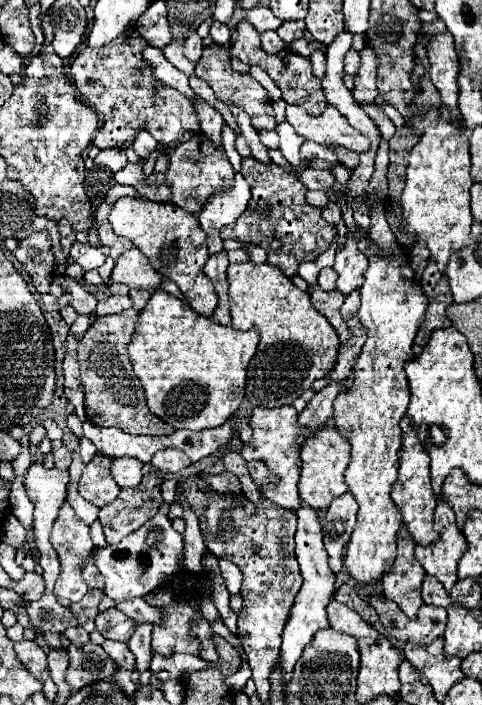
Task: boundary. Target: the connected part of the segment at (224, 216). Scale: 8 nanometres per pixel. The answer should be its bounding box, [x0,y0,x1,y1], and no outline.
[198,173,250,253]

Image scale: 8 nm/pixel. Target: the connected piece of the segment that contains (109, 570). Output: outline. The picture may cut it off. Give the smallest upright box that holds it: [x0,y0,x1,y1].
[90,513,184,601]

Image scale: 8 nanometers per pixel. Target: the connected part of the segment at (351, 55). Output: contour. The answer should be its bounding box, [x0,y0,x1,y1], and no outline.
[344,49,360,75]

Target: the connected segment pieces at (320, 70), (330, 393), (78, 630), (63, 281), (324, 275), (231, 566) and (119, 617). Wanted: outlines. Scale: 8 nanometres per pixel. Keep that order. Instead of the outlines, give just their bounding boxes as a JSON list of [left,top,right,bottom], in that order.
[[310,49,326,77],[298,381,348,429],[64,627,90,643],[54,271,98,313],[318,267,338,289],[222,559,242,595],[96,609,136,641]]

